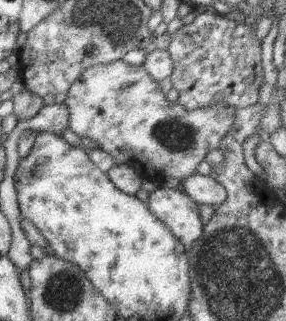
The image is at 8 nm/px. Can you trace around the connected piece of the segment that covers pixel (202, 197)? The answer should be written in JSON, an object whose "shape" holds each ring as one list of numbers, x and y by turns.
{"shape":[[190,175,181,181,180,189,198,204,219,207,226,200,226,189,210,175]]}

